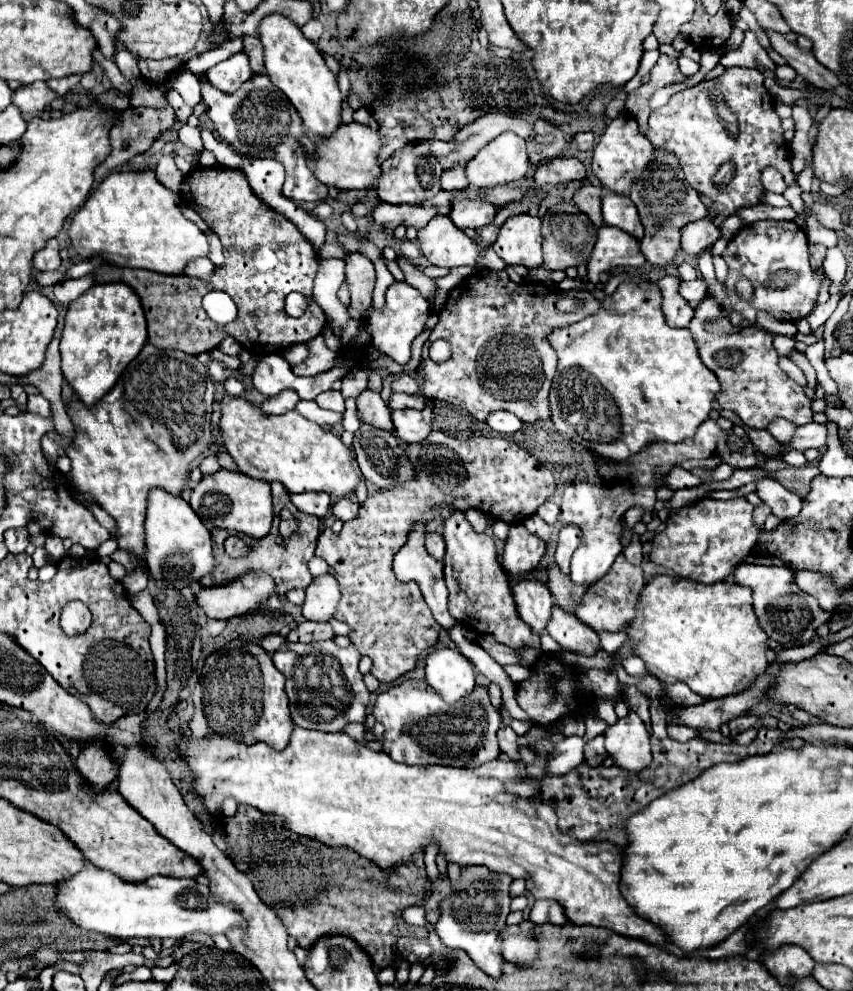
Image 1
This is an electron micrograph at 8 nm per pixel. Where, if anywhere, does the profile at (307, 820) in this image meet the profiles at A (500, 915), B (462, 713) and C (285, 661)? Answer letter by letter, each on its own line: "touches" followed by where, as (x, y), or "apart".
A: touches (490, 869)
B: touches (435, 764)
C: touches (317, 730)

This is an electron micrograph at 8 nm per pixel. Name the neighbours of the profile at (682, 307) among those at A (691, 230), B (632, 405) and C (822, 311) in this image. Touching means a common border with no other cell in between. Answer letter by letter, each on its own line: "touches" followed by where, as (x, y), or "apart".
A: apart
B: touches (663, 311)
C: apart

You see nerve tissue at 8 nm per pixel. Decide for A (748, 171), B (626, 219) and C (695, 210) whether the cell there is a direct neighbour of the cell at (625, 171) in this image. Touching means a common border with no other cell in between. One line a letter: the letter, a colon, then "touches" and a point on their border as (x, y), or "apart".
A: touches (649, 140)
B: touches (616, 192)
C: touches (642, 171)

